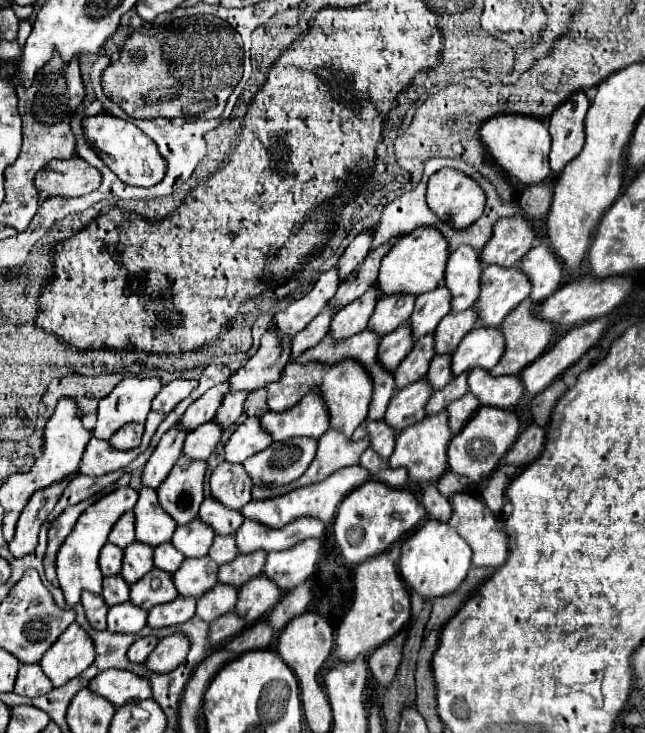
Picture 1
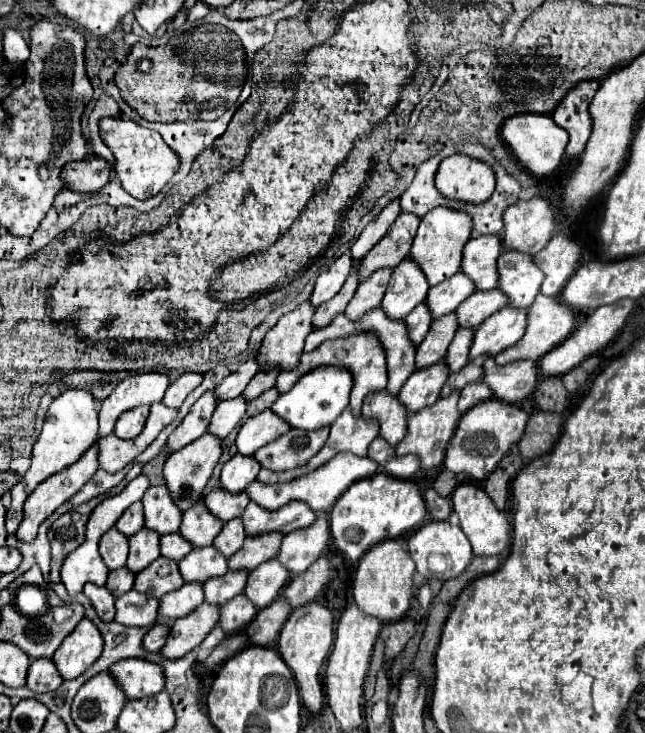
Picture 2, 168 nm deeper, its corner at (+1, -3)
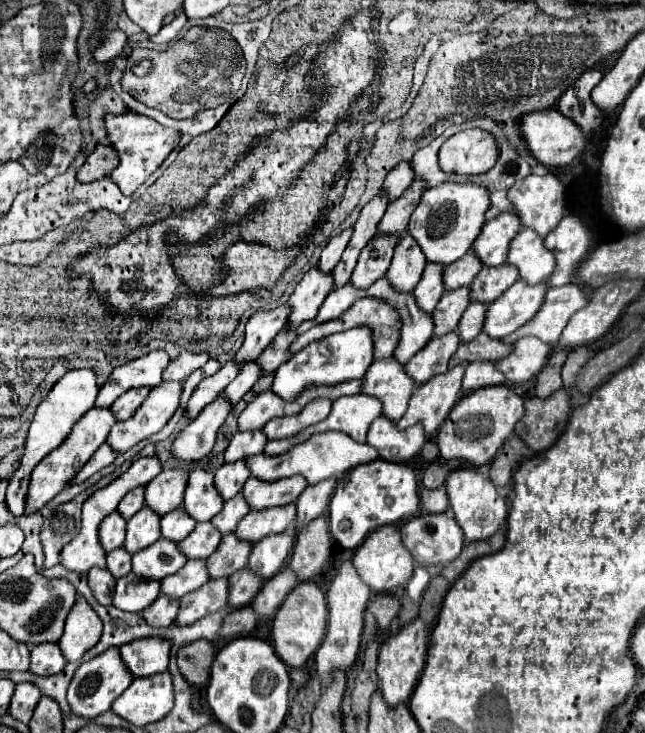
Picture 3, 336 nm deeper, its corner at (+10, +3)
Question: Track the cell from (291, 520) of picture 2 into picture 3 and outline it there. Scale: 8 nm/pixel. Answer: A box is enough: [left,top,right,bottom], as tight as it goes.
[242,474,308,510]

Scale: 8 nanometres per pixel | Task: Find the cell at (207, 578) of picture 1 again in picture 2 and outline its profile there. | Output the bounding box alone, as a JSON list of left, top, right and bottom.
[179,546,227,582]

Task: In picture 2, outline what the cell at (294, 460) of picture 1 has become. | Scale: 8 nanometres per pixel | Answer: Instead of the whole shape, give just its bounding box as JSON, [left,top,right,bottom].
[253,428,329,472]

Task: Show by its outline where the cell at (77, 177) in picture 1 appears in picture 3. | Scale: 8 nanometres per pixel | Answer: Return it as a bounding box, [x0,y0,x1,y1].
[78,144,120,182]

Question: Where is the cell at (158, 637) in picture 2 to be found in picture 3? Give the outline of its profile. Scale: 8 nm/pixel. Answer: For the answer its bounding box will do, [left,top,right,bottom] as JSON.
[144,594,180,626]

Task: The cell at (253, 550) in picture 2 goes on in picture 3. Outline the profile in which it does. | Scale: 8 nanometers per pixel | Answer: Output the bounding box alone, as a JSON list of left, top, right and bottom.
[236,504,296,542]

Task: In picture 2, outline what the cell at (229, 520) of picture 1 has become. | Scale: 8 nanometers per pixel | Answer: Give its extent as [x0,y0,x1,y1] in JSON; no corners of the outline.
[205,488,249,524]

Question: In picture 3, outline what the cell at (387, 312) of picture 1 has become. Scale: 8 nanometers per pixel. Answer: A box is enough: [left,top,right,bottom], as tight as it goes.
[386,234,428,292]

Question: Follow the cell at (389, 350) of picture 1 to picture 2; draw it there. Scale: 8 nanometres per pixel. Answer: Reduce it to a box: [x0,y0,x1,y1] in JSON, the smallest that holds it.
[405,304,431,346]

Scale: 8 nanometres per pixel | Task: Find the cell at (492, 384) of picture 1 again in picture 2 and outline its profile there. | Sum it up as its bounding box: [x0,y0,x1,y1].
[483,358,537,404]

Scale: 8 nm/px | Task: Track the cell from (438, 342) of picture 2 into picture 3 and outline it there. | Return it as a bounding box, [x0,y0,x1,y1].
[432,286,470,336]

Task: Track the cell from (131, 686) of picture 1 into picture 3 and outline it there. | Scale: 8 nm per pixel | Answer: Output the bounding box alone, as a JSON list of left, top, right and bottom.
[120,638,172,676]

